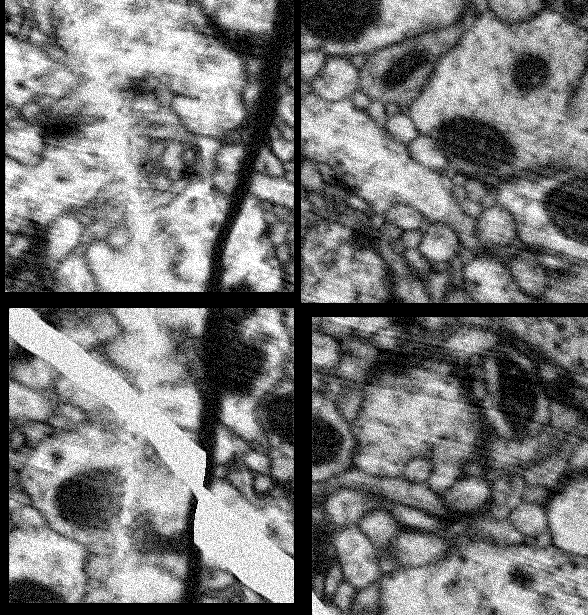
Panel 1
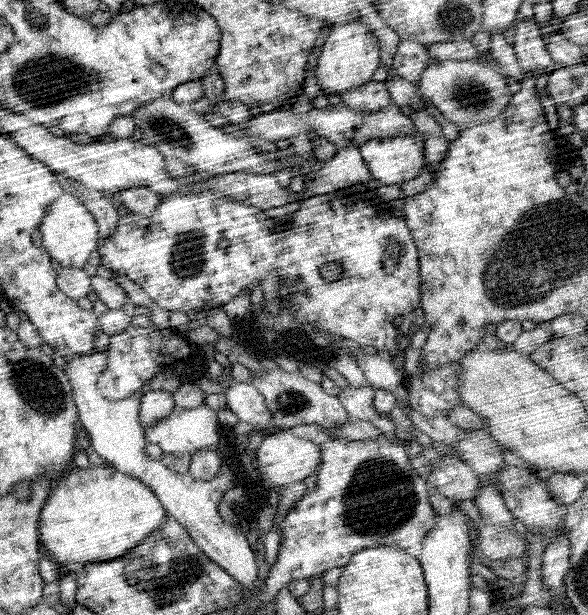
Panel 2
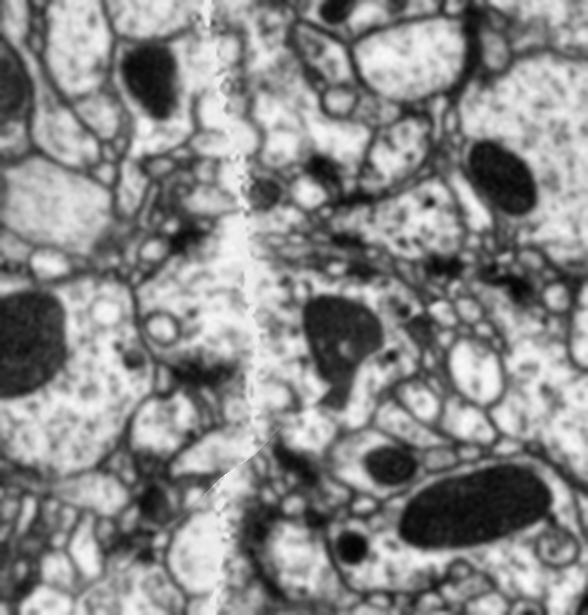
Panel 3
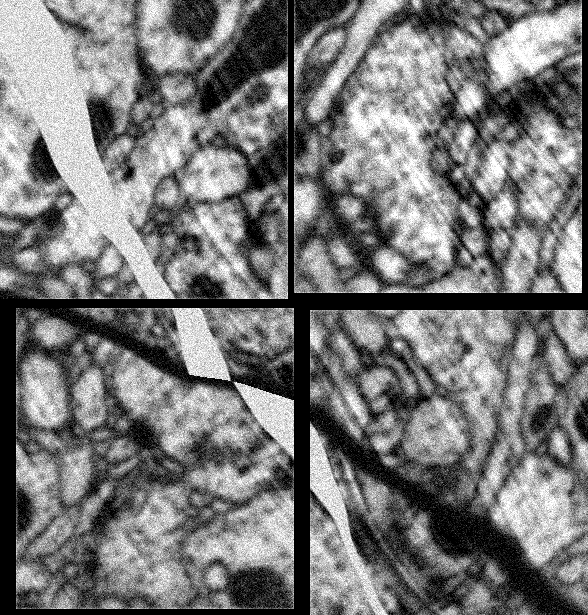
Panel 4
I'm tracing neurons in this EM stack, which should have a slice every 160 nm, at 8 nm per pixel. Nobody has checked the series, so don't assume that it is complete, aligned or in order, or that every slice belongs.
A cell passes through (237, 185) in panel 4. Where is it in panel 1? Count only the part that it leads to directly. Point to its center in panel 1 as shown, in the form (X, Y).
(441, 241)

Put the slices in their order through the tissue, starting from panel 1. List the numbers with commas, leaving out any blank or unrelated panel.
1, 4, 2, 3

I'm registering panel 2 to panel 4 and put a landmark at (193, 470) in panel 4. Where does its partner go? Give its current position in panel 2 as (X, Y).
(375, 325)

